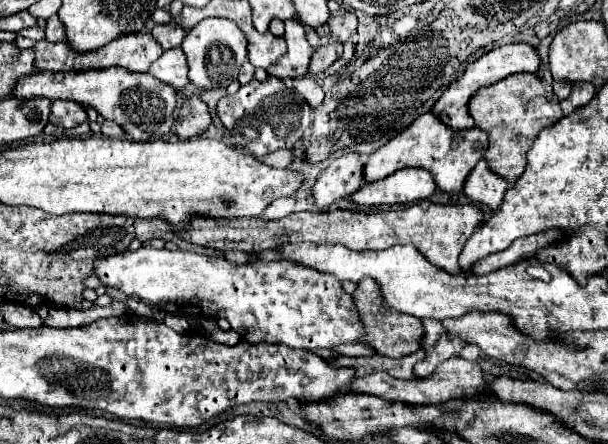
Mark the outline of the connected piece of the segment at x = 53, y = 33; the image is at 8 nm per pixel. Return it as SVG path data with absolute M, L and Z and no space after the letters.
M57 16L47 18L47 28L45 28L47 40L49 42L63 42L65 40L65 28Z

